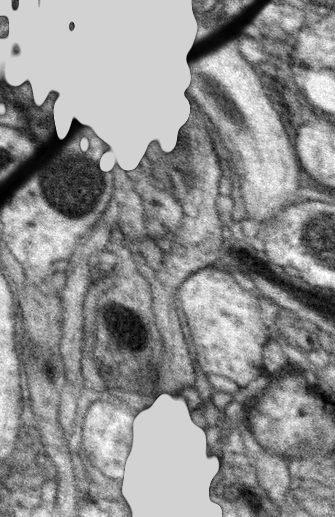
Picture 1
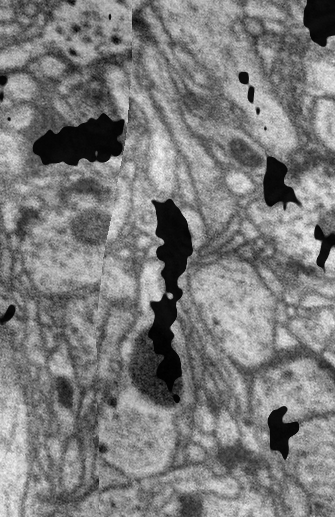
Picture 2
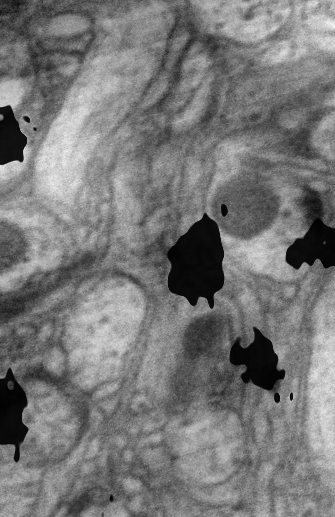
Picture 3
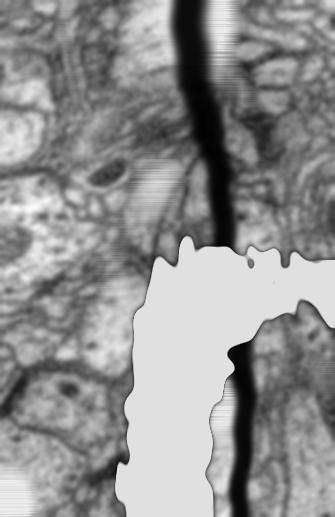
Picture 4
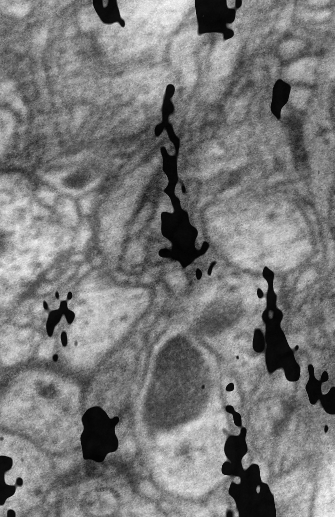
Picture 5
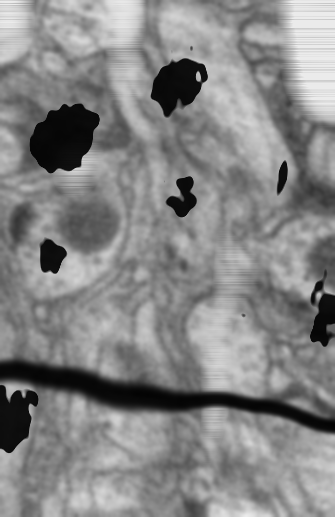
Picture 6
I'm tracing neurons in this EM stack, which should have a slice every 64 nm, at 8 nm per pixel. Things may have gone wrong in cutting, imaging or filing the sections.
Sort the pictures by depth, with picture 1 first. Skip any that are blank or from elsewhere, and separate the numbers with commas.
1, 3, 6, 2, 4, 5

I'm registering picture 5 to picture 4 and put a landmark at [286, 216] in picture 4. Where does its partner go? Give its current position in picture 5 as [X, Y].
[317, 214]

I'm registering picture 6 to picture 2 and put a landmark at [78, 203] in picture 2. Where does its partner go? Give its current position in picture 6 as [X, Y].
[76, 199]

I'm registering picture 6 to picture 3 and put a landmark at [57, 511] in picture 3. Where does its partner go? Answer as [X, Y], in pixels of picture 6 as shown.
[279, 500]

